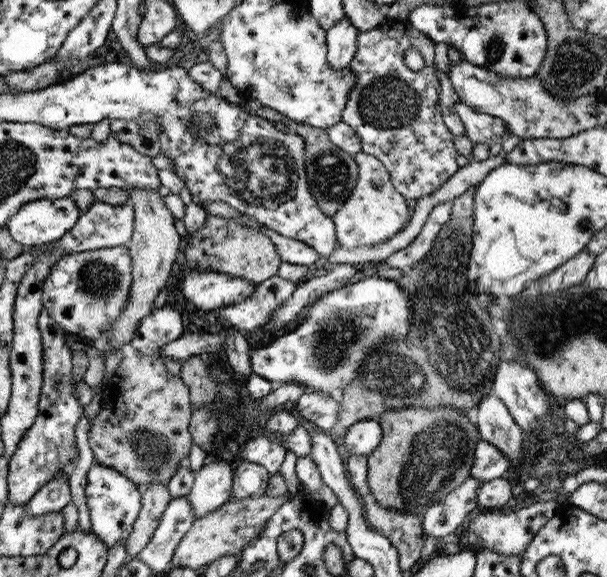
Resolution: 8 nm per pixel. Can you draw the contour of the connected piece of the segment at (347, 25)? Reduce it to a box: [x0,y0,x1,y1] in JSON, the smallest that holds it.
[327,18,359,69]

